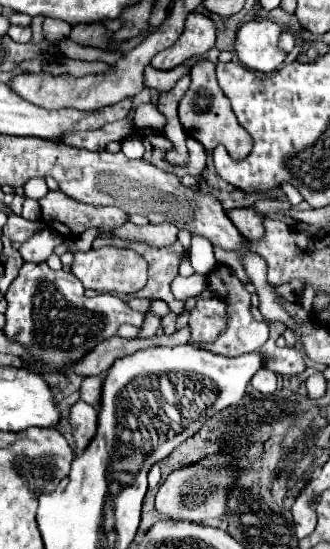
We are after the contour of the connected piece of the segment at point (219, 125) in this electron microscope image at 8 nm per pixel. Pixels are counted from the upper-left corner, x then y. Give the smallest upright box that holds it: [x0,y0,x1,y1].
[179,59,253,159]

